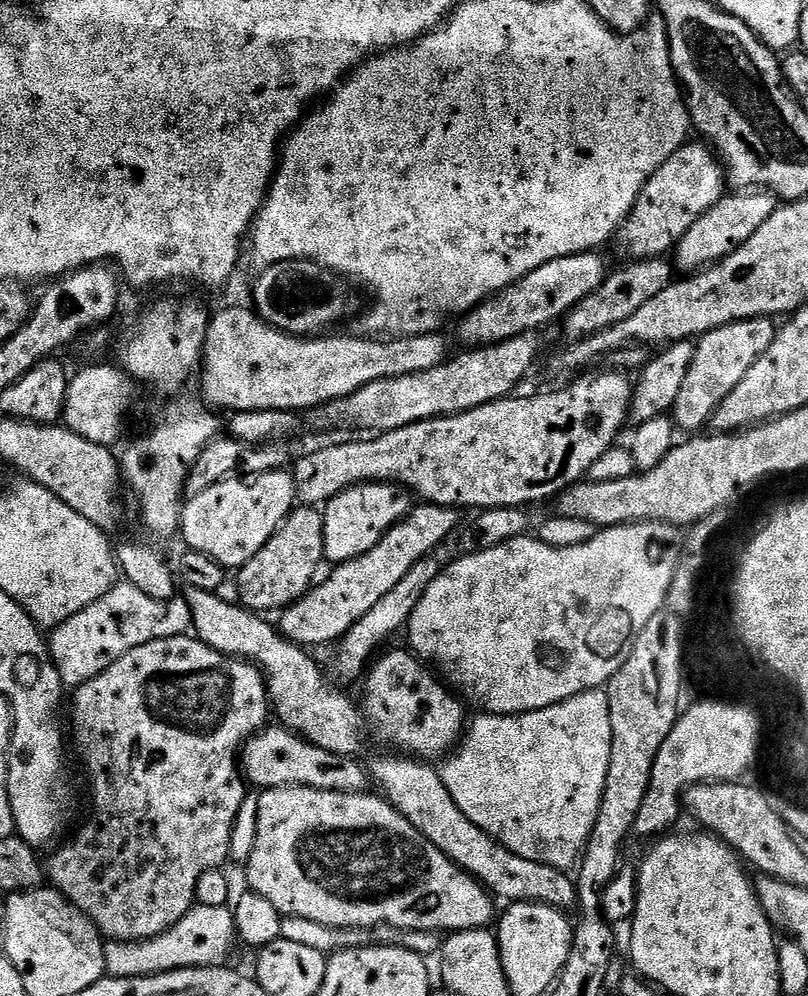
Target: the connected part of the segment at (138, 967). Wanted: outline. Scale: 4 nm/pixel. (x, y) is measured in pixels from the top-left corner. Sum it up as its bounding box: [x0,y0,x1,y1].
[104,904,237,976]

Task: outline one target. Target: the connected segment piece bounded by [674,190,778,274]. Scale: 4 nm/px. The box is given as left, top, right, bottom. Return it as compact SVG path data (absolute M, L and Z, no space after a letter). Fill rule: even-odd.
M740 190L735 194L726 194L690 230L680 239L674 249L674 264L681 273L695 274L713 264L718 260L725 260L730 253L738 250L774 214L778 207L777 197L767 190ZM736 195L736 196L732 196Z

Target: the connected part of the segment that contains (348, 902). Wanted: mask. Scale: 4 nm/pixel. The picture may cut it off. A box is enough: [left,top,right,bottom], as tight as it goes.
[246,786,497,934]

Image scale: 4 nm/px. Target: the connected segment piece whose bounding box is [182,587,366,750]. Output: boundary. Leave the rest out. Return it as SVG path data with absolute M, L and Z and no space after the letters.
M185 587L182 592L183 599L188 601L192 615L192 628L195 635L206 646L223 656L234 656L256 665L264 674L268 685L268 699L274 707L274 712L280 715L279 723L283 727L309 739L313 744L322 744L333 750L343 749L344 744L356 744L364 732L365 713L343 692L335 688L324 677L324 672L311 660L309 653L303 647L297 646L291 640L285 640L275 627L267 624L263 615L250 612L239 603L230 604L217 596L217 593Z

